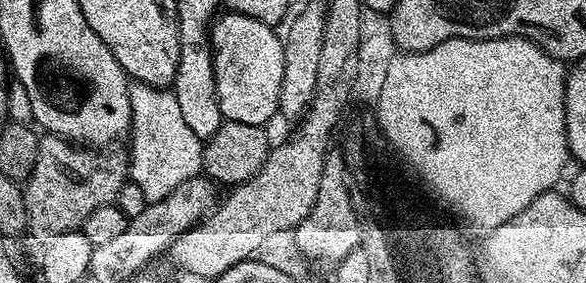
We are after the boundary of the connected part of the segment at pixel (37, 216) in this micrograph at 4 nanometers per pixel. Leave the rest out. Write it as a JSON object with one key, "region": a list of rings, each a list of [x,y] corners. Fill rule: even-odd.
{"region":[[[50,134],[38,138],[37,144],[39,153],[35,157],[35,169],[23,183],[25,217],[30,232],[42,231],[42,236],[48,237],[78,230],[99,205],[114,202],[119,189],[127,182],[124,154],[105,155],[109,153],[98,154],[81,145],[67,146],[66,140]]]}

